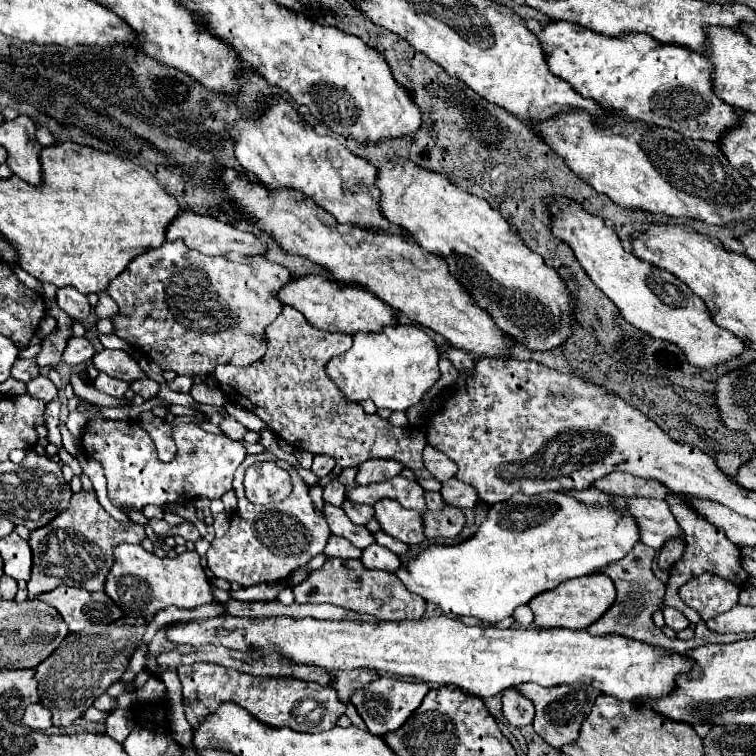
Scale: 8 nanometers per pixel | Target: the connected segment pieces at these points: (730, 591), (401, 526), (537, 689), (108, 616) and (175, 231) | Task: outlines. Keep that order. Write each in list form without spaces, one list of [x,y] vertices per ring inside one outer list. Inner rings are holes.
[[[701,574],[699,578],[689,580],[681,586],[681,600],[697,610],[703,620],[709,620],[721,612],[727,612],[735,606],[735,598],[739,598],[739,586],[725,582],[713,574]]]
[[[381,498],[377,504],[373,504],[373,508],[375,520],[389,536],[399,538],[405,544],[417,544],[423,540],[421,514],[417,514],[415,510],[407,510],[399,502],[393,502],[389,498]]]
[[[521,684],[515,688],[521,696],[529,698],[535,706],[535,732],[553,748],[561,748],[565,744],[571,744],[577,740],[579,734],[579,726],[585,720],[585,716],[589,714],[595,698],[599,696],[597,690],[589,690],[589,686],[551,686],[551,688],[543,688],[543,686],[533,686],[533,684]]]
[[[57,586],[37,598],[49,606],[55,606],[71,632],[79,632],[89,624],[111,624],[123,616],[121,608],[117,608],[105,592]]]
[[[181,210],[181,214],[177,214],[169,222],[167,240],[173,242],[177,238],[185,240],[185,244],[191,250],[199,250],[201,254],[213,254],[213,256],[223,254],[223,256],[229,256],[233,262],[243,262],[243,264],[249,262],[247,256],[257,256],[257,254],[265,252],[265,246],[251,232],[243,232],[237,226],[229,224],[227,220],[213,218],[213,216],[201,216],[201,214],[195,214],[191,210]]]

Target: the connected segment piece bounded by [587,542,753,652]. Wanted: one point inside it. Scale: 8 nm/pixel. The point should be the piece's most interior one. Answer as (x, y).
(639, 592)

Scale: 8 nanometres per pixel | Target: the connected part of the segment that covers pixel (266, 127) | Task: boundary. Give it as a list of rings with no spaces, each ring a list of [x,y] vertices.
[[[275,98],[259,120],[239,120],[231,134],[239,164],[247,172],[255,174],[257,180],[269,190],[299,190],[333,214],[339,224],[361,226],[375,232],[405,234],[401,226],[395,226],[383,218],[381,190],[375,184],[377,168],[365,158],[349,152],[333,136],[315,134],[315,130],[293,110],[287,100]]]

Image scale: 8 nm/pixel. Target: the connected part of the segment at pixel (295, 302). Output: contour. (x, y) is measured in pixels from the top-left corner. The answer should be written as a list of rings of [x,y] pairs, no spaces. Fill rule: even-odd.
[[[301,276],[293,278],[293,282],[287,282],[277,298],[305,314],[307,322],[311,326],[317,326],[319,330],[329,332],[343,332],[343,334],[355,334],[355,332],[379,332],[383,326],[395,324],[395,312],[379,300],[375,294],[361,286],[341,284],[337,280],[329,280],[323,276]]]

